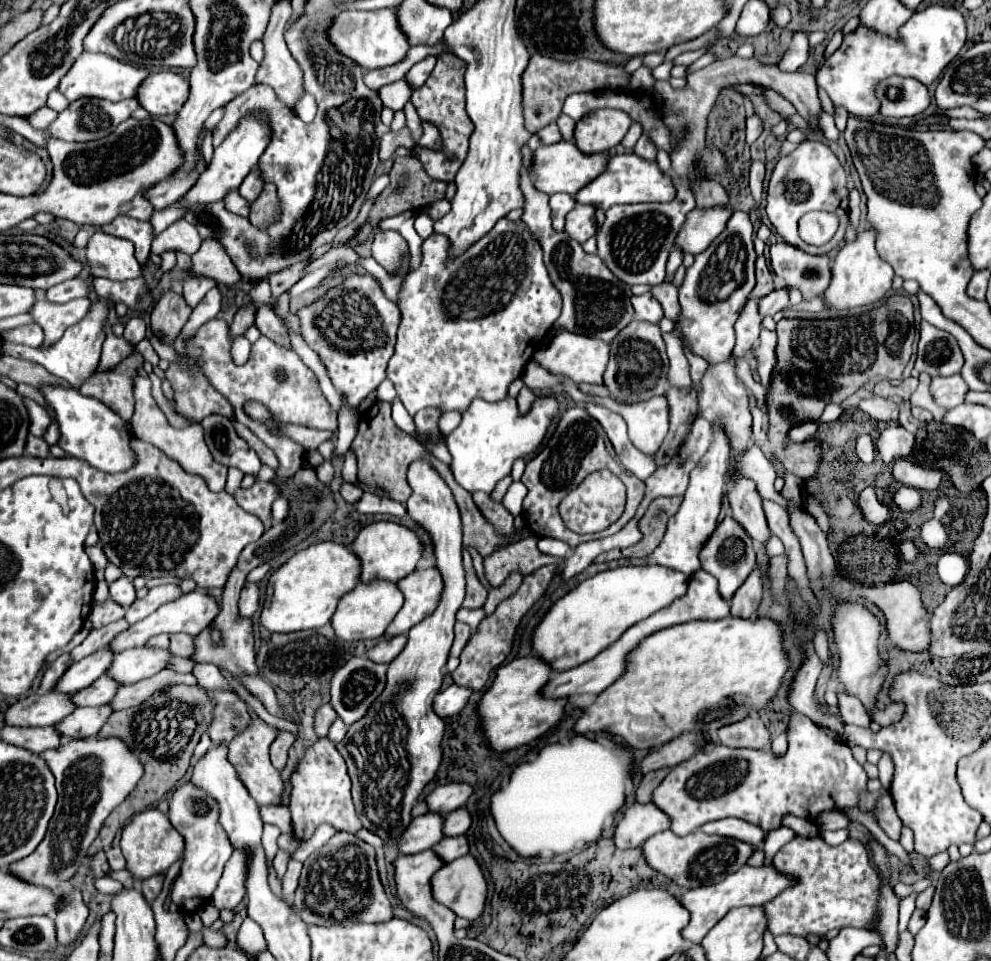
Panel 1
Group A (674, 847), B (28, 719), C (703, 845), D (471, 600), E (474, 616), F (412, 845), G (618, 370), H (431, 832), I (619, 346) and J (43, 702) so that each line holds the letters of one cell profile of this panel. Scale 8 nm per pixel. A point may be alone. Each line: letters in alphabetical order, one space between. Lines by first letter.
A C
B J
D
E
F H
G I

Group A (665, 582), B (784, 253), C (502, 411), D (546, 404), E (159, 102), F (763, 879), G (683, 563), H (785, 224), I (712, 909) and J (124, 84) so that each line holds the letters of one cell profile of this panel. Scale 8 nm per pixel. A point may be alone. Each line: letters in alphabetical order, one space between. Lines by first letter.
A
B
C D
E
F I
G
H
J

